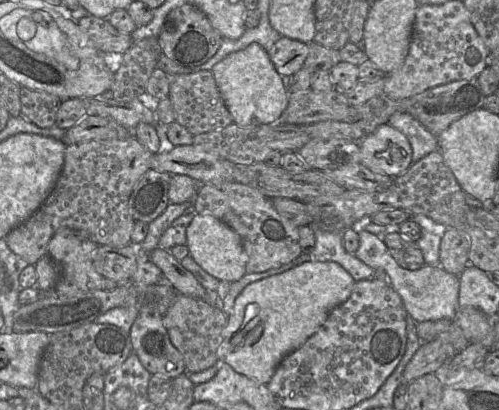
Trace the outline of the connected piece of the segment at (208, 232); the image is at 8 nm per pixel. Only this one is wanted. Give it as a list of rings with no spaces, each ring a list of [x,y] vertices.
[[[195,214],[186,232],[187,247],[196,263],[220,281],[234,282],[246,274],[248,255],[240,236],[226,223],[211,214]]]

